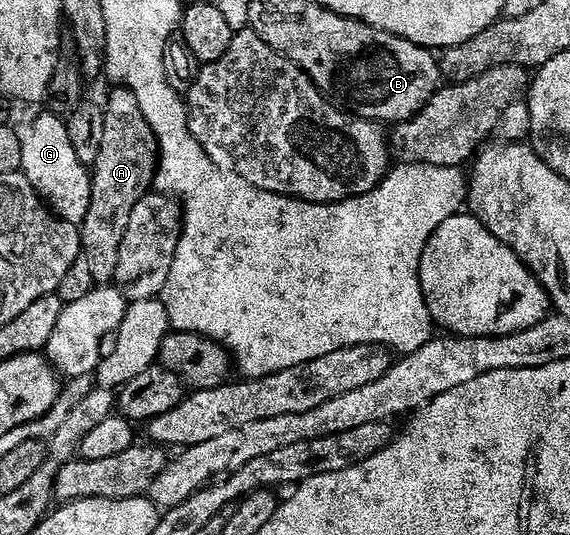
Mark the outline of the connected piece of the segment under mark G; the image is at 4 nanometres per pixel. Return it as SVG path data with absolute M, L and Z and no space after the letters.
M51 113L43 114L33 121L32 128L28 132L26 130L23 132L22 138L24 144L22 145L22 165L20 166L20 171L30 181L30 185L34 185L34 189L40 192L41 199L61 219L68 223L83 224L92 201L91 170L86 165L82 165L82 161L78 161L78 157L74 153L74 145L70 141L67 122L59 115Z

